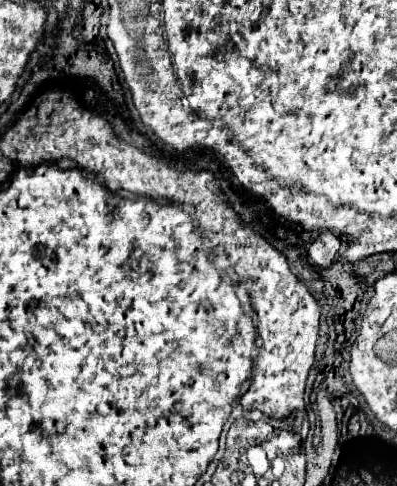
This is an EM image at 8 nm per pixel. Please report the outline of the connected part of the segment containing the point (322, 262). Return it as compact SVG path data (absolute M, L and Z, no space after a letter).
M323 232L309 246L309 258L321 268L329 268L335 262L335 256L337 256L339 248L341 248L341 240L333 232Z

